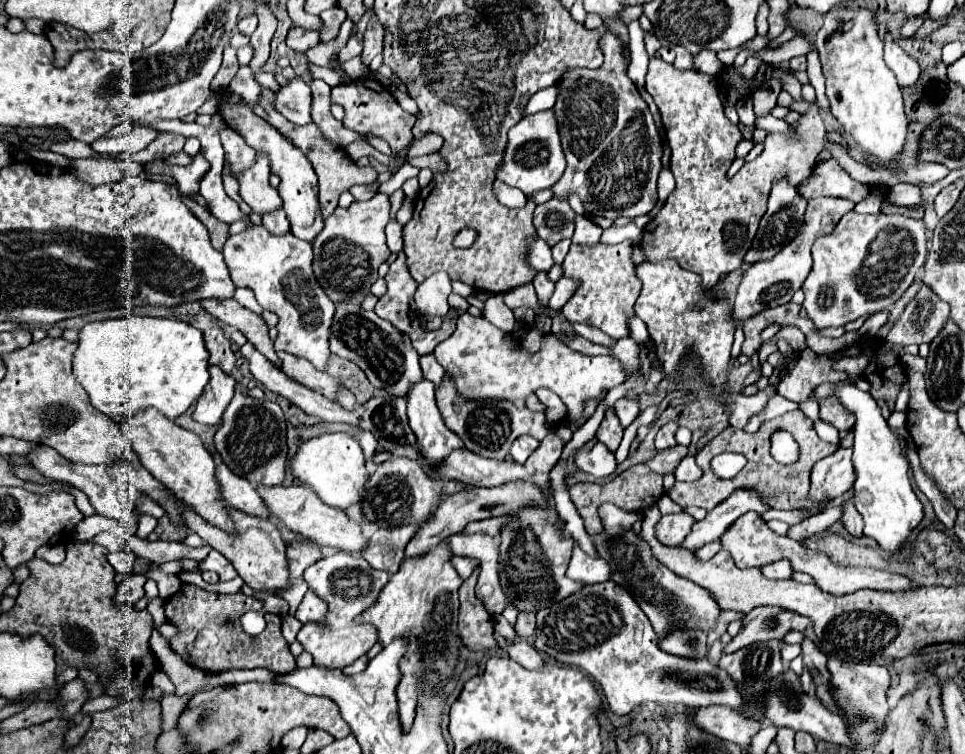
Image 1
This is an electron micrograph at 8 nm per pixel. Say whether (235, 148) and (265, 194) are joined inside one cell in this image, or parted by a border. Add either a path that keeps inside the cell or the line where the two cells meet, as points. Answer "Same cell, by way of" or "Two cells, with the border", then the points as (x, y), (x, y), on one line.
Two cells, with the border (237, 177), (241, 171), (247, 170), (249, 167), (253, 166), (253, 163), (256, 163), (257, 153)

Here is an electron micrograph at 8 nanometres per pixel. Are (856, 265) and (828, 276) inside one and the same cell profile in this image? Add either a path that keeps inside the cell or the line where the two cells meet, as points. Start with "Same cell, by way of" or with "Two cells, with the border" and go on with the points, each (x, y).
Same cell, by way of (842, 269)

